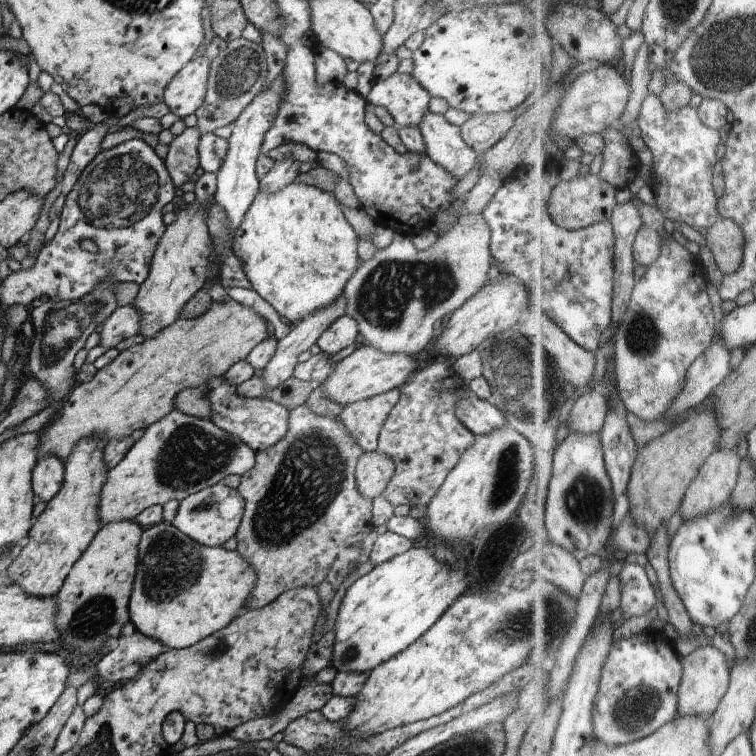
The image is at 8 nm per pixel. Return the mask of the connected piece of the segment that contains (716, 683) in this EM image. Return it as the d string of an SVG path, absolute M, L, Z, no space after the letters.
M714 645L700 647L692 654L683 657L685 666L684 684L680 698L682 700L682 715L704 714L714 716L720 708L726 694L730 690L733 679L733 668L728 664L728 656Z

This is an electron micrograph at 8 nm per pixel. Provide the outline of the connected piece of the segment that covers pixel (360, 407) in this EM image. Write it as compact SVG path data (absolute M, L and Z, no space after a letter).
M392 389L379 395L347 404L340 416L340 422L352 436L352 440L362 448L362 452L375 452L382 432L382 426L398 404L401 389Z

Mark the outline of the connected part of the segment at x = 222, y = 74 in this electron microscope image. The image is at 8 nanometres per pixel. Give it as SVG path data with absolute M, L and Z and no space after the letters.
M240 37L232 40L225 51L211 63L204 104L195 112L202 133L214 133L232 124L246 105L262 90L268 68L266 54L260 44Z

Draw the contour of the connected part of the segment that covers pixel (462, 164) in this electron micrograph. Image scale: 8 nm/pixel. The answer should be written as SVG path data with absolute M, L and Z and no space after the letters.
M430 110L422 116L418 126L425 152L434 163L446 168L457 181L472 170L479 152L464 142L461 127Z

